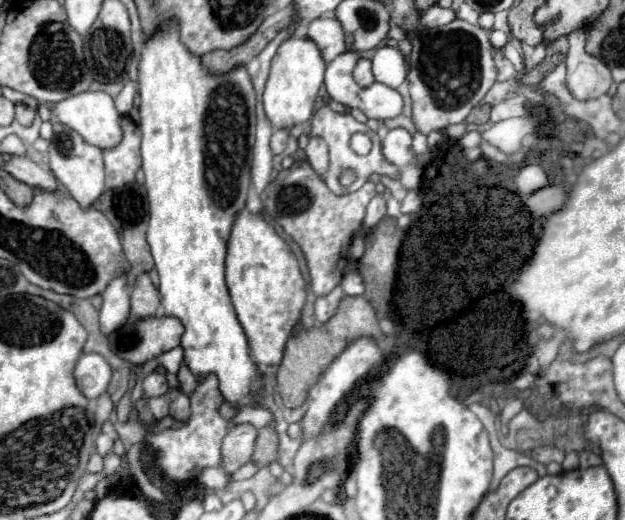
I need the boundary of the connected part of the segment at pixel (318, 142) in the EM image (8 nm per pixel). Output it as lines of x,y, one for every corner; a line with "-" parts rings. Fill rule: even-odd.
309,138
305,154
307,154
307,162
311,164
311,168
319,176
323,176
327,172
327,168
329,168
329,150
327,150
327,144
321,138

